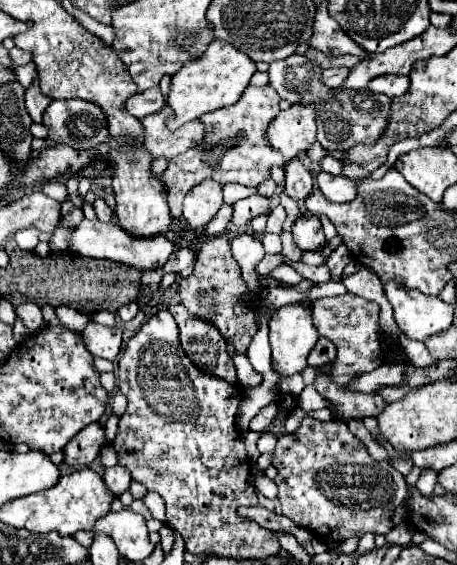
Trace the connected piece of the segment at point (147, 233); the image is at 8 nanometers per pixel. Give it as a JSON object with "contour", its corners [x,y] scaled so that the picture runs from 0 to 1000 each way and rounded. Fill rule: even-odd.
{"contour":[[[309,253],[304,260],[295,260],[291,271],[274,271],[274,267],[247,271],[247,342],[256,356],[252,381],[260,388],[256,398],[295,419],[344,419],[344,416],[361,416],[374,409],[374,377],[370,377],[365,349],[361,349],[361,331],[352,327],[348,317],[335,313],[326,296],[330,296],[330,278],[326,271],[309,267]]]}

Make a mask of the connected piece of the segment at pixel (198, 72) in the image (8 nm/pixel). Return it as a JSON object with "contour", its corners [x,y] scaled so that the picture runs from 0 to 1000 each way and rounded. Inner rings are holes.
{"contour":[[[470,69],[435,104],[409,108],[400,115],[400,122],[392,122],[374,136],[374,158],[370,158],[365,186],[379,193],[383,204],[379,204],[379,211],[361,214],[365,225],[374,232],[383,232],[400,218],[427,214],[457,196],[510,186],[527,172],[536,154],[545,150],[545,140],[554,129],[558,129],[558,112],[545,101],[536,101],[536,94],[519,90],[497,73]]]}

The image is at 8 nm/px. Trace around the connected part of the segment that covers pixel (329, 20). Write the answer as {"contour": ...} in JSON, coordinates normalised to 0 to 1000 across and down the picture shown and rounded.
{"contour":[[[716,2],[694,9],[694,23],[685,34],[685,65],[676,69],[676,83],[698,87],[716,97],[781,97],[803,104],[803,90],[777,80],[755,55],[737,44],[737,37],[716,23]]]}

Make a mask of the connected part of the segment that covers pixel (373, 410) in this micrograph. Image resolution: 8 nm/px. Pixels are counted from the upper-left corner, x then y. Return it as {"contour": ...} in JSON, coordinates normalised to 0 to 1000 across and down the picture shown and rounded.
{"contour":[[[694,664],[689,688],[716,703],[737,720],[737,745],[768,745],[768,742],[794,742],[794,738],[821,738],[842,724],[842,710],[834,699],[794,699],[794,696],[755,696],[746,681],[733,681],[720,674],[720,664]]]}

